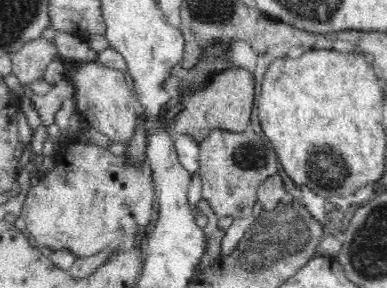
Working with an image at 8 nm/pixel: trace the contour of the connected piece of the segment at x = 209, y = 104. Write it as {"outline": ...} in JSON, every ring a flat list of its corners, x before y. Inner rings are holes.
{"outline":[[231,66,213,73,204,87,195,89,180,102,181,112,175,116,172,132,175,135,192,136,200,143,213,129,225,129,231,132,249,130,255,99,253,88,253,73,241,67]]}

